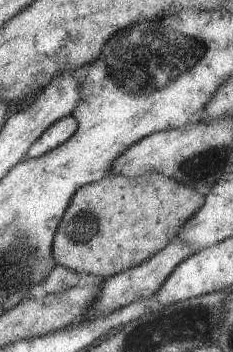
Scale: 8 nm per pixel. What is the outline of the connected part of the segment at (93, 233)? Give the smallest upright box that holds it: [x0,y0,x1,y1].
[51,172,204,278]

